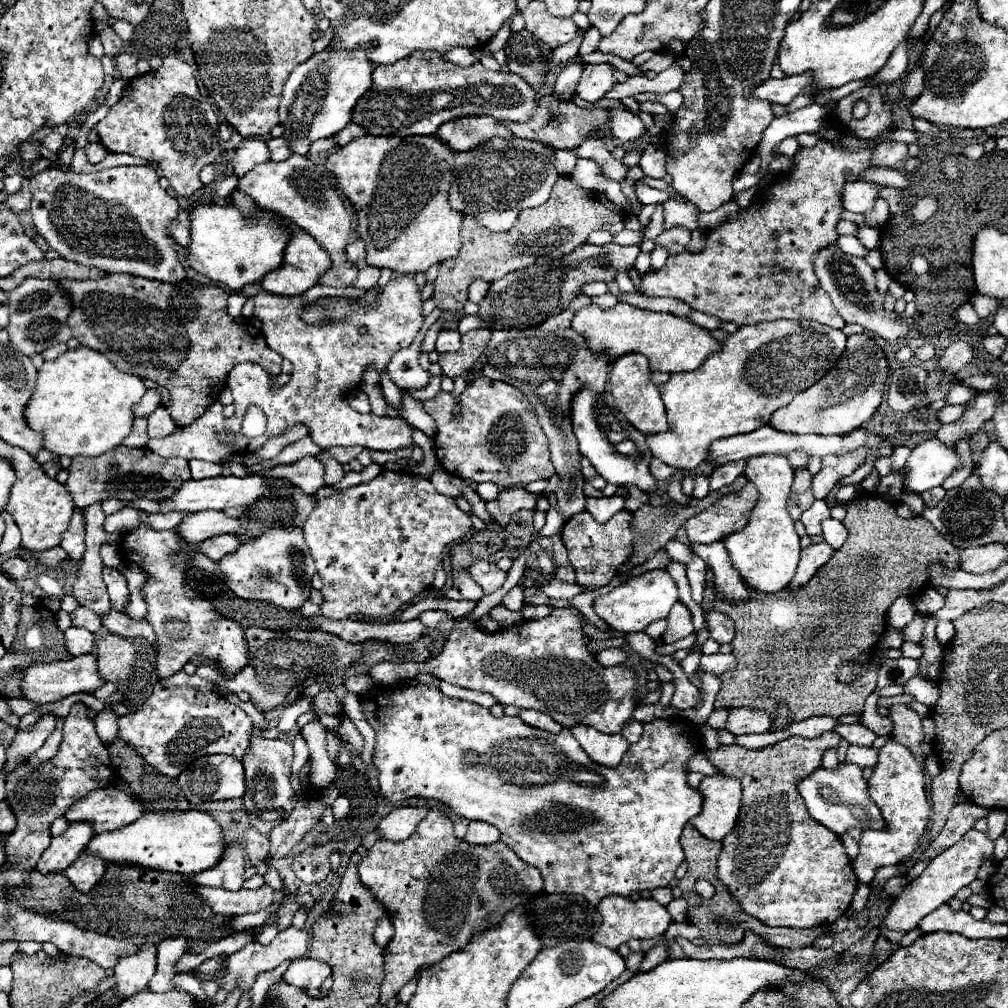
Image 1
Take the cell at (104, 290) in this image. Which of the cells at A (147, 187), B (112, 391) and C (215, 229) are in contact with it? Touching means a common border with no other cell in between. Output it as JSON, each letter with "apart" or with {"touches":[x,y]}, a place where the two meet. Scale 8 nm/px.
{"A":{"touches":[147,278]},"B":{"touches":[111,361]},"C":{"touches":[223,285]}}

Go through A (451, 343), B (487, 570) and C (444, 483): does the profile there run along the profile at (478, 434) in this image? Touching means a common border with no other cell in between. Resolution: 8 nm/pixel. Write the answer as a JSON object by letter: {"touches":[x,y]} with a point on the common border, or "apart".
{"A":"apart","B":"apart","C":{"touches":[445,470]}}

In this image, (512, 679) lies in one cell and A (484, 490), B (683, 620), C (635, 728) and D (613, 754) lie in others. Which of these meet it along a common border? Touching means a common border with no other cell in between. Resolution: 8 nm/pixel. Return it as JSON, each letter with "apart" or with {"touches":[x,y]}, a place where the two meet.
{"A":"apart","B":"apart","C":{"touches":[625,725]},"D":{"touches":[595,728]}}

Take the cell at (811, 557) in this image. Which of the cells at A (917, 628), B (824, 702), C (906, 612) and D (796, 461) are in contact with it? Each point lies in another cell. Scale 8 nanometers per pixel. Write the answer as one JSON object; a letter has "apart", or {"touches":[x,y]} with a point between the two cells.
{"A":"apart","B":{"touches":[814,574]},"C":"apart","D":"apart"}

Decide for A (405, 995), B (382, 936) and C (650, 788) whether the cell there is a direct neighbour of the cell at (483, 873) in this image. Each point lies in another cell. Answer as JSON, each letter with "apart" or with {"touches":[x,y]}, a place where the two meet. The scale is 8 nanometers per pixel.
{"A":{"touches":[406,983]},"B":{"touches":[393,930]},"C":{"touches":[524,861]}}

